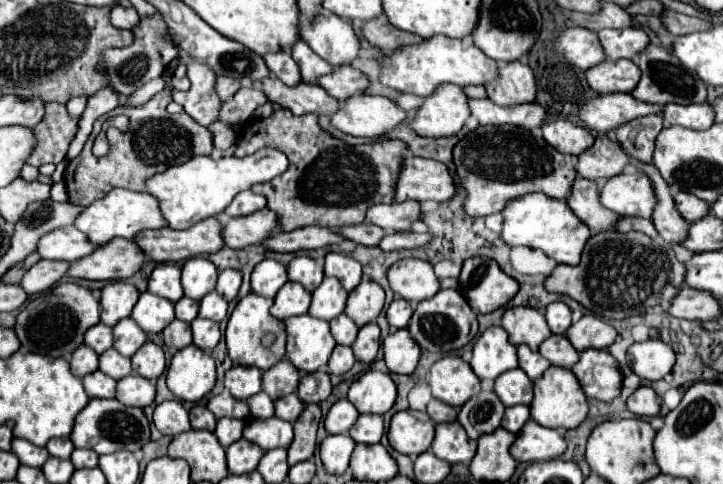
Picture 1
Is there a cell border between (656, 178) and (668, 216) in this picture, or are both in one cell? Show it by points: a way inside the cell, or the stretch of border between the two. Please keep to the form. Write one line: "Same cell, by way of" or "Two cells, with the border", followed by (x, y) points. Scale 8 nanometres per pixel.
Same cell, by way of (665, 197)

